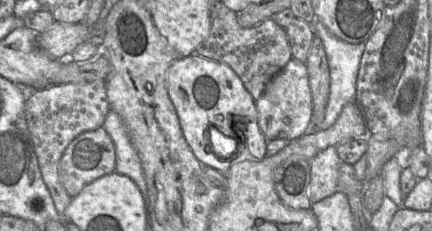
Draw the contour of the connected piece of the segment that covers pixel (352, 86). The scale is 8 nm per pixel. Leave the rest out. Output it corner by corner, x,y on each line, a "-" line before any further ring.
319,20
311,24
322,40
330,71
330,94
320,130
330,128
343,107
356,101
356,82
365,43
351,44
334,36

